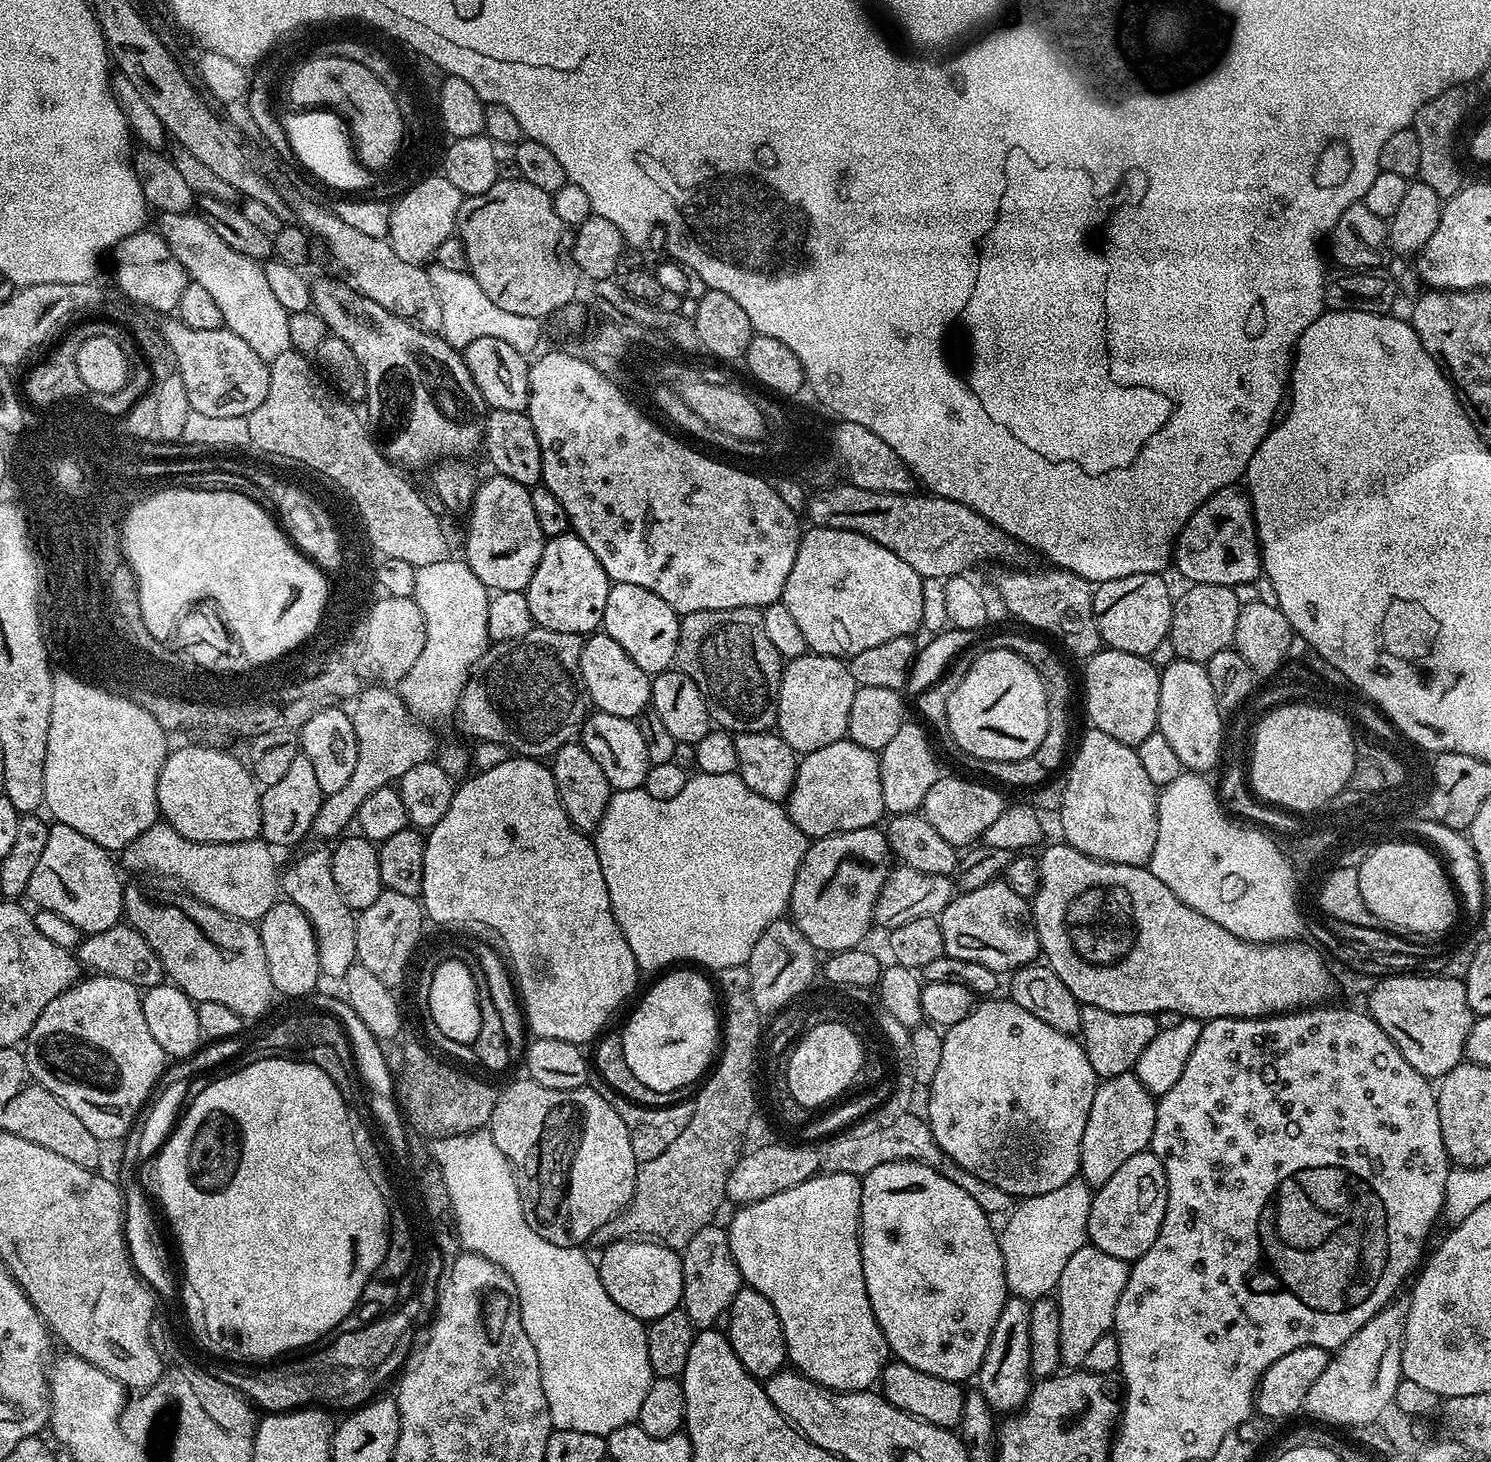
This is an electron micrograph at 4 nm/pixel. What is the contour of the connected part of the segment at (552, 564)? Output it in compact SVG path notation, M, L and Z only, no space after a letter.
M569 530L560 536L547 537L534 578L530 578L526 589L530 614L535 623L546 630L587 637L604 623L609 587L610 581L606 570L602 570L602 562L594 558L590 546L586 546L575 532Z

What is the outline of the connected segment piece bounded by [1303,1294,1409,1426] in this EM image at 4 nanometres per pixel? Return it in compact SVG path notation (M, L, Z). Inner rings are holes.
M1397 1295L1381 1312L1376 1312L1370 1322L1366 1322L1340 1348L1335 1349L1329 1359L1326 1370L1318 1377L1318 1382L1310 1386L1310 1394L1306 1394L1303 1411L1309 1412L1316 1420L1325 1420L1328 1424L1371 1424L1375 1425L1382 1410L1396 1399L1396 1391L1402 1379L1400 1363L1402 1362L1402 1346L1404 1331L1408 1317L1409 1297Z

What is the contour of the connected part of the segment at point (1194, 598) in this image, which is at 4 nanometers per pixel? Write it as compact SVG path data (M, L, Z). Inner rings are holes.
M1188 584L1185 589L1181 596L1179 593L1175 597L1172 606L1170 639L1179 659L1207 665L1214 654L1235 645L1234 626L1238 626L1242 600L1236 597L1236 588L1221 584Z

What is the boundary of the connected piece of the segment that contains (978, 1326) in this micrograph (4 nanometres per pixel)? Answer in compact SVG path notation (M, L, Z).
M895 1160L894 1162L886 1162L882 1166L874 1166L874 1170L870 1170L862 1178L860 1185L860 1253L862 1254L862 1274L866 1278L866 1294L870 1298L870 1306L874 1310L874 1318L878 1318L878 1326L882 1330L882 1334L888 1343L889 1353L895 1359L900 1360L904 1364L914 1366L914 1370L922 1370L926 1374L934 1374L934 1378L946 1378L947 1380L955 1380L957 1382L965 1382L979 1373L982 1366L982 1358L986 1354L986 1346L990 1342L990 1334L994 1334L994 1326L998 1322L998 1314L1002 1314L1002 1306L1009 1298L1008 1287L1006 1286L1006 1274L1004 1273L1004 1263L1002 1262L1002 1250L1000 1249L1000 1241L998 1239L997 1229L992 1229L989 1213L982 1210L982 1206L978 1206L978 1202L974 1202L974 1198L970 1198L970 1194L966 1194L966 1190L962 1190L962 1186L954 1186L954 1182L950 1182L950 1178L943 1171L935 1172L932 1164L920 1164L917 1160Z

